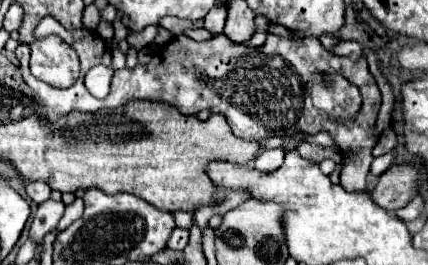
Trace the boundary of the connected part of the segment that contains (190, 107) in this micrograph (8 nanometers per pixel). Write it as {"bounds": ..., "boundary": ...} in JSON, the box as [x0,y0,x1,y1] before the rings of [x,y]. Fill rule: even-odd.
{"bounds":[16,17,380,191],"boundary":[[[44,17],[34,27],[34,37],[40,39],[50,33],[60,35],[68,45],[74,47],[74,51],[80,57],[80,79],[68,89],[58,89],[54,85],[36,79],[28,67],[28,45],[20,43],[16,49],[22,77],[26,85],[36,93],[42,109],[46,111],[48,123],[58,121],[70,111],[92,113],[104,107],[120,107],[130,99],[148,99],[160,103],[168,101],[184,115],[198,115],[202,109],[208,109],[212,113],[222,113],[230,123],[232,131],[238,137],[248,141],[254,139],[260,141],[274,135],[292,135],[298,131],[314,135],[326,129],[338,143],[342,155],[348,157],[344,159],[340,185],[346,187],[348,191],[366,189],[366,175],[370,173],[370,163],[374,159],[372,149],[378,143],[376,117],[380,109],[378,87],[374,83],[374,77],[368,71],[366,59],[350,61],[348,57],[338,57],[326,51],[316,37],[284,39],[270,33],[262,47],[250,47],[250,45],[234,45],[226,35],[216,35],[208,41],[194,41],[186,35],[178,35],[168,43],[168,51],[164,55],[152,57],[150,63],[146,65],[138,63],[134,69],[126,67],[122,71],[114,71],[110,95],[104,99],[96,99],[84,87],[84,73],[88,71],[88,67],[98,63],[110,65],[112,63],[110,49],[104,49],[104,41],[98,35],[94,35],[90,29],[82,27],[82,29],[68,31],[54,17]],[[322,71],[334,71],[344,79],[348,79],[352,85],[360,87],[360,93],[364,97],[362,109],[350,123],[328,123],[328,117],[322,111],[312,107],[308,87],[312,83],[312,75]]]}

